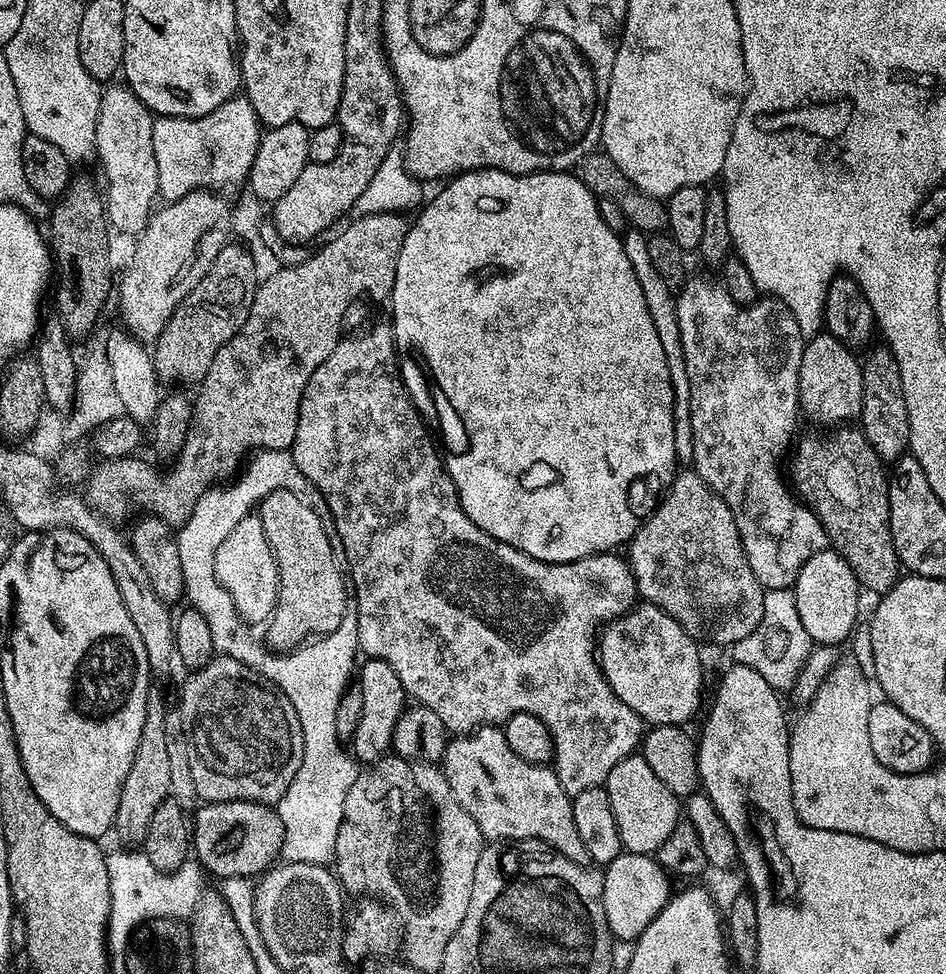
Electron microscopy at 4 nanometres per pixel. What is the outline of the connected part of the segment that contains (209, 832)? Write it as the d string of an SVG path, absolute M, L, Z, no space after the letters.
M245 800L217 804L204 802L195 809L194 815L196 820L194 816L190 824L190 848L207 875L209 872L224 880L256 878L259 872L267 873L281 859L284 827L273 805Z

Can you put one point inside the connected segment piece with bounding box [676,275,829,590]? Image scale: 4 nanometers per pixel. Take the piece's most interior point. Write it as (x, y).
(743, 360)

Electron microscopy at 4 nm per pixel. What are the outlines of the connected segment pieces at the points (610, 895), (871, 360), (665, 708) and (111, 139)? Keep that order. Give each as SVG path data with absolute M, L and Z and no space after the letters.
M633 852L621 853L612 863L605 865L603 873L603 904L607 924L617 941L634 942L668 904L669 873L656 861L655 855L636 855Z
M887 346L871 348L867 349L868 357L862 360L862 410L858 424L880 459L892 462L905 455L910 434L910 418L906 414L906 398L902 394L902 374L891 349Z
M647 602L637 603L625 616L604 625L598 636L598 659L610 690L638 714L645 725L687 725L687 720L700 708L704 696L704 664L700 661L701 645L670 614Z
M123 83L105 87L98 106L95 137L95 155L104 167L108 179L106 188L106 215L109 225L129 238L135 238L148 225L148 218L160 196L158 162L154 162L154 114Z

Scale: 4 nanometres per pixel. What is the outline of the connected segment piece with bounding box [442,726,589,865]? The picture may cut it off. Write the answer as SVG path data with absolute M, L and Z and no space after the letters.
M499 727L477 728L475 732L449 739L442 771L446 782L450 782L450 790L454 790L454 798L462 802L462 810L478 822L485 841L540 840L570 858L570 862L589 863L586 846L582 846L582 838L574 826L572 797L562 790L555 771L518 758Z

